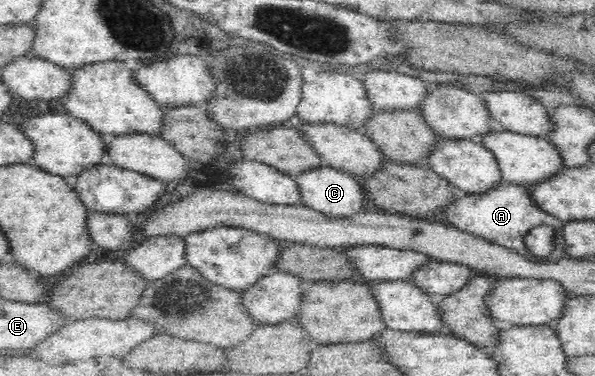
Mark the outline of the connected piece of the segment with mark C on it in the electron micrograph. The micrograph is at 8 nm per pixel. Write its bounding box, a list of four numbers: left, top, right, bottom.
[295,165,364,217]

